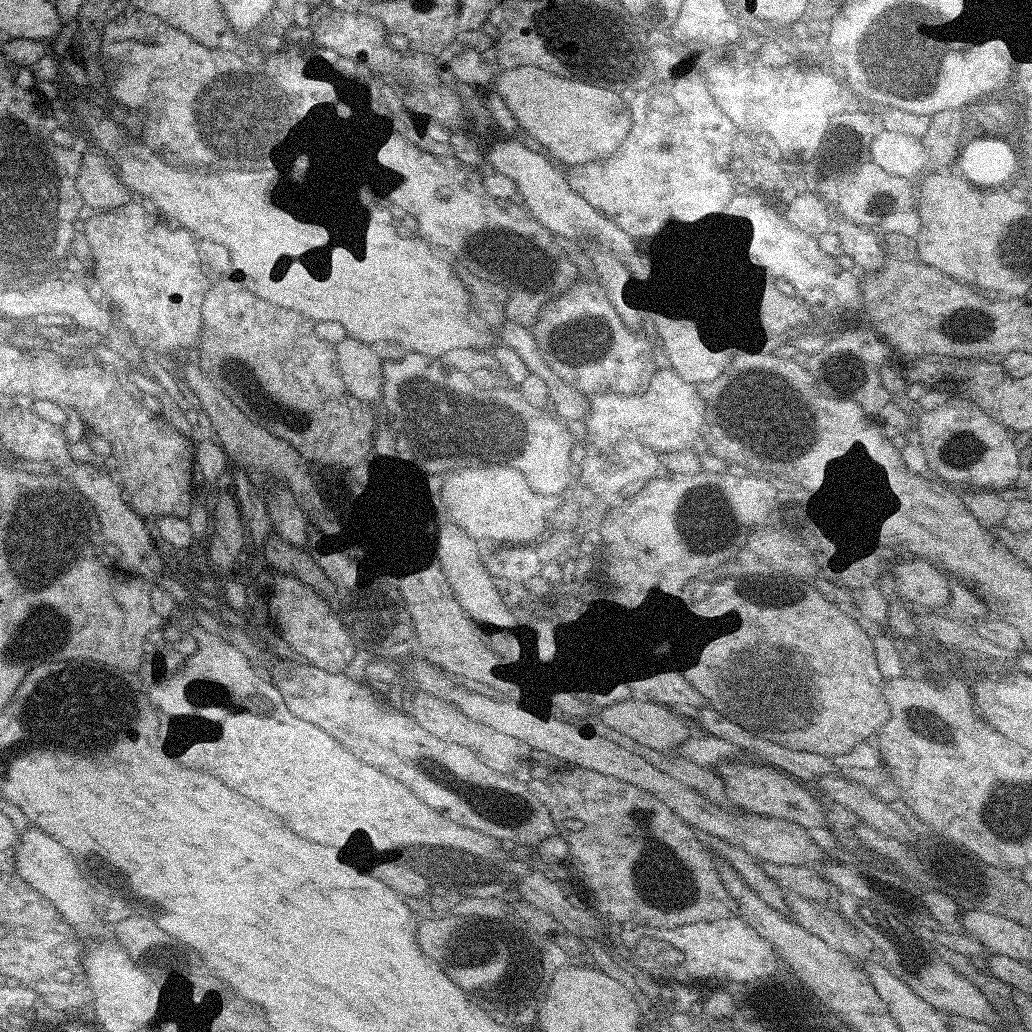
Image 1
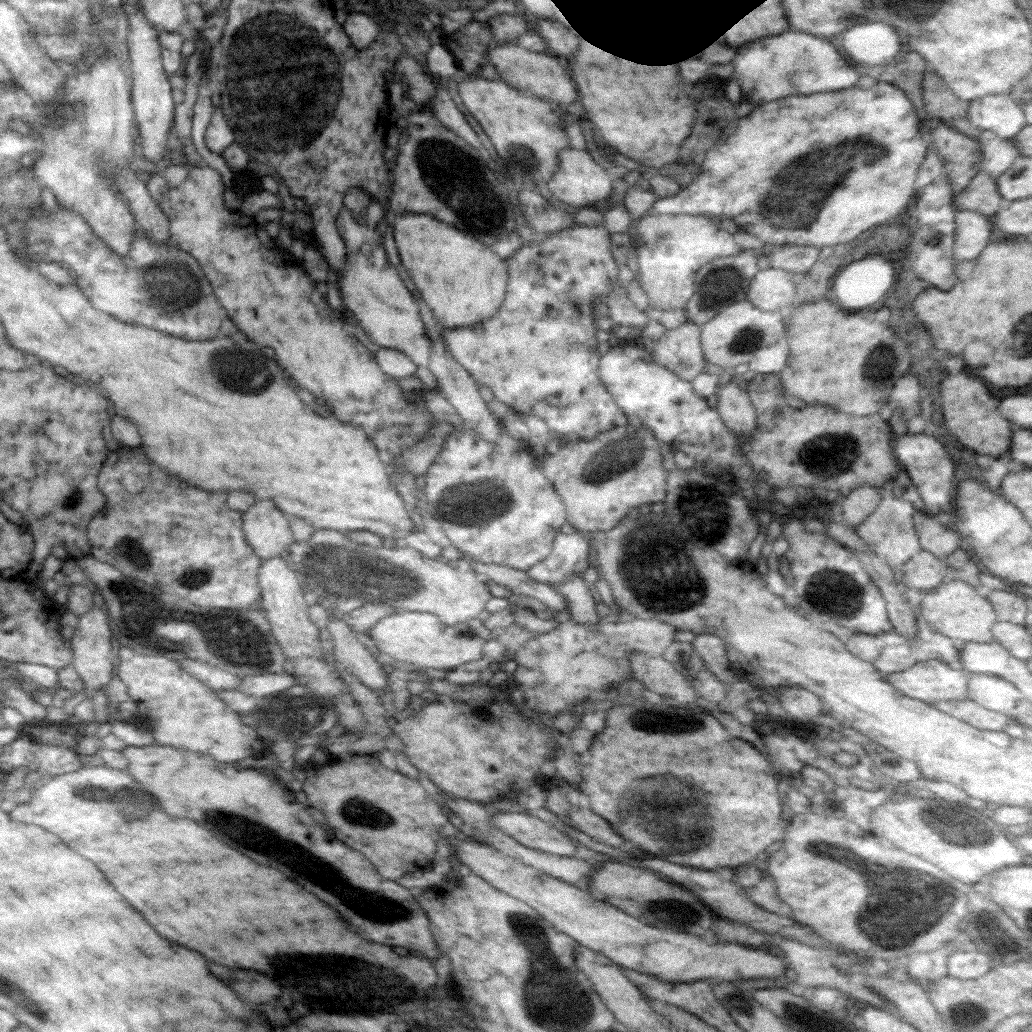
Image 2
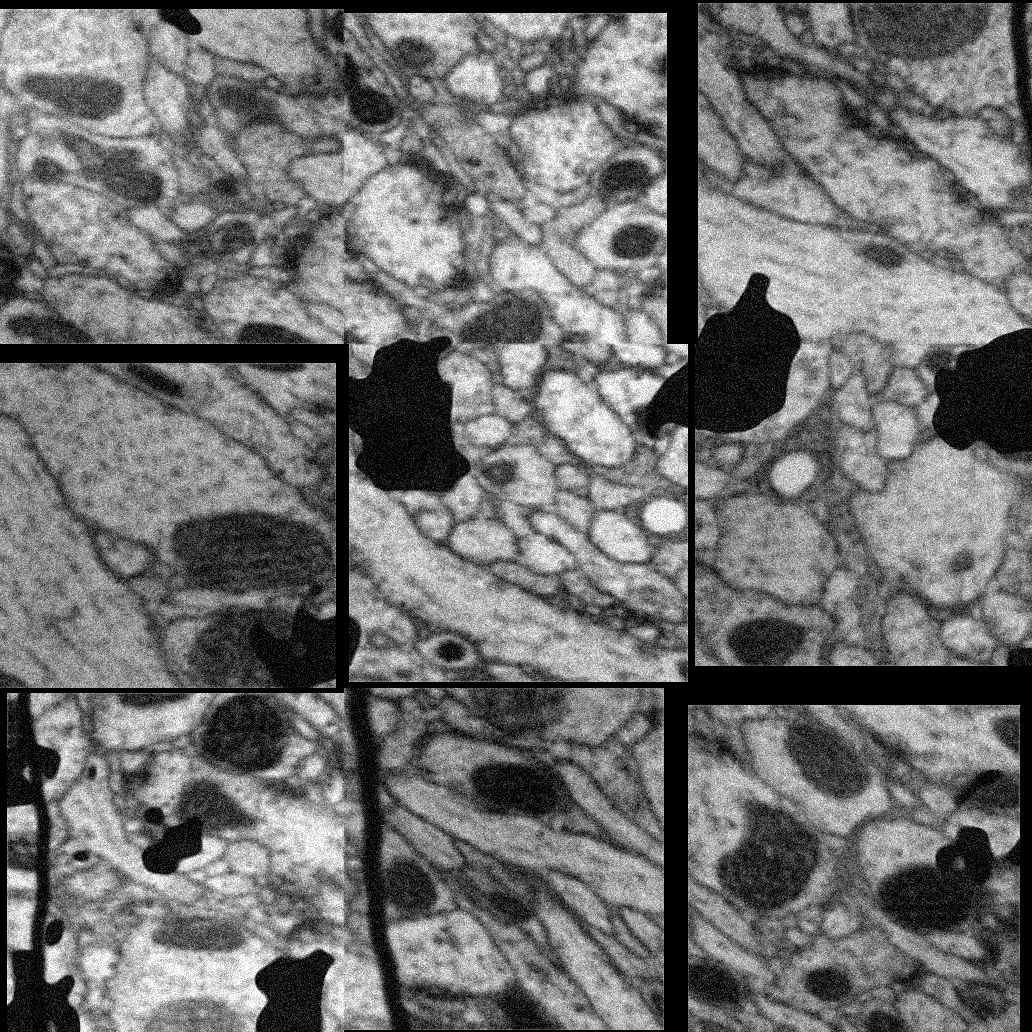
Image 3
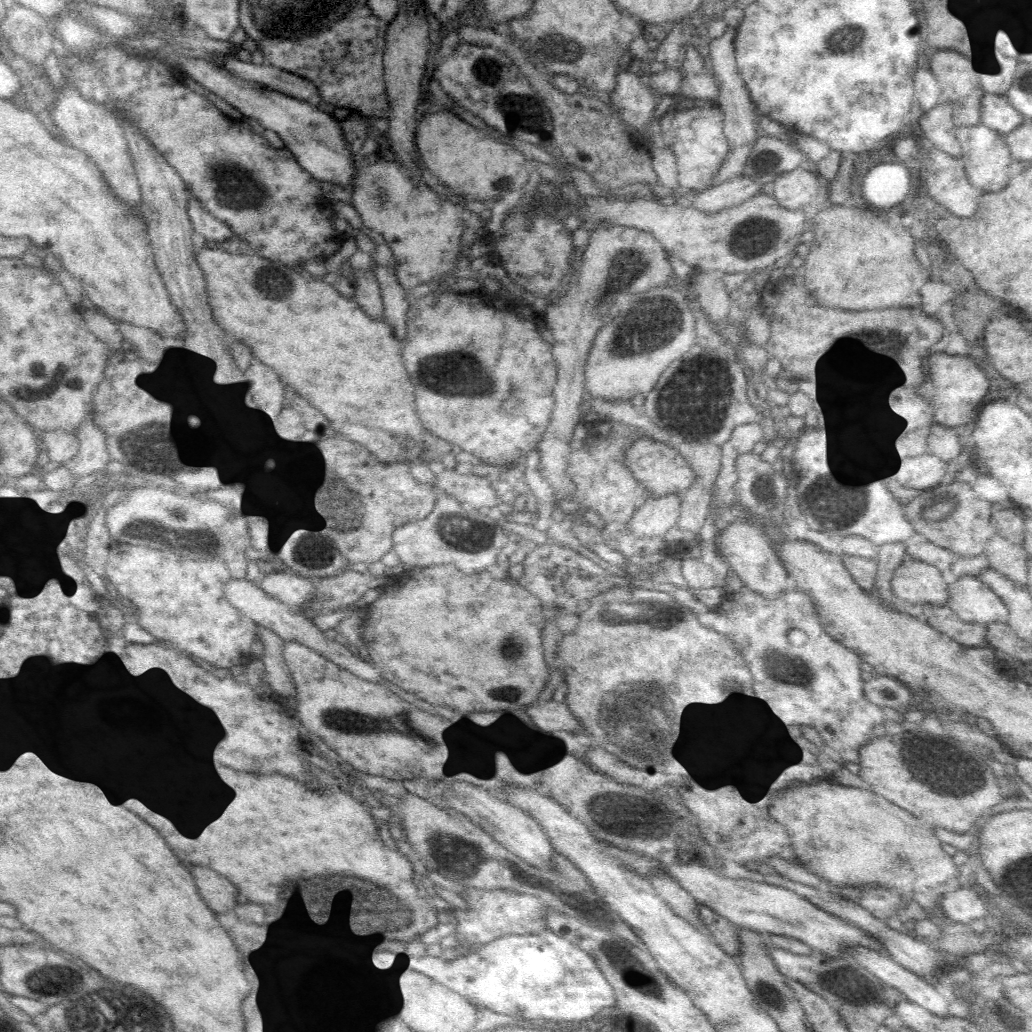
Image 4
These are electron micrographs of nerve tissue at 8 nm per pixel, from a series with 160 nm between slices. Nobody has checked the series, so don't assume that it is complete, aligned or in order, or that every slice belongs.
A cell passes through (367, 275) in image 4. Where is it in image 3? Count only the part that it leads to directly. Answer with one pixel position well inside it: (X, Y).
(1027, 295)

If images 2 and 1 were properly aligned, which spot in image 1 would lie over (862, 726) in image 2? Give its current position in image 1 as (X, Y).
(969, 585)

